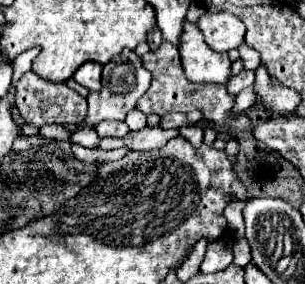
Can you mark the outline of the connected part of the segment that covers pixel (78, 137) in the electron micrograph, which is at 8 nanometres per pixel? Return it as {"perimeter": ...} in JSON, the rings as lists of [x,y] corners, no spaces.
{"perimeter":[[[123,51],[119,57],[113,57],[107,63],[107,69],[103,71],[103,89],[101,91],[91,91],[87,95],[89,101],[89,113],[85,121],[71,133],[71,143],[83,145],[83,147],[97,147],[99,145],[99,135],[95,131],[95,125],[105,121],[105,119],[115,119],[115,121],[125,121],[125,115],[135,109],[139,95],[143,95],[149,89],[151,73],[143,67],[141,59],[135,55],[135,51]]]}

